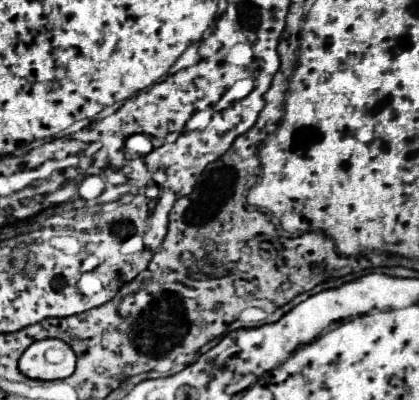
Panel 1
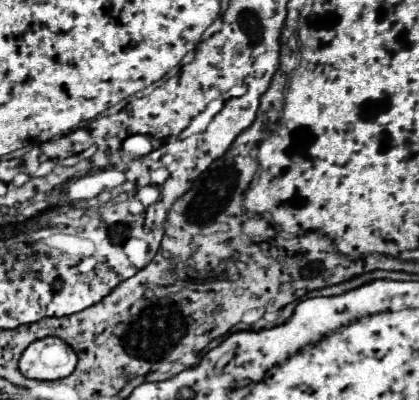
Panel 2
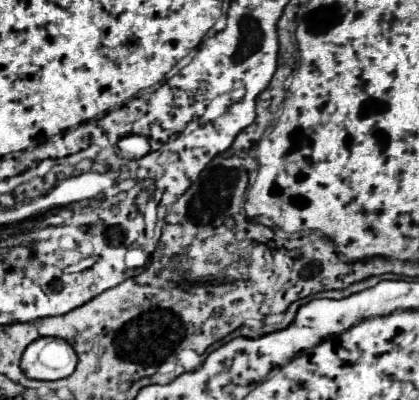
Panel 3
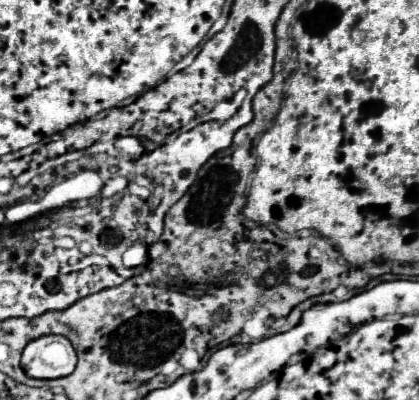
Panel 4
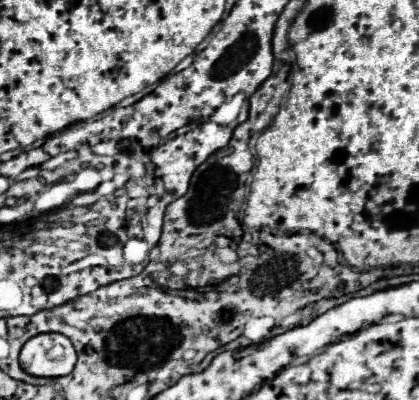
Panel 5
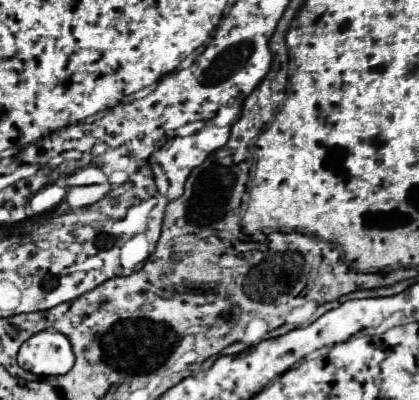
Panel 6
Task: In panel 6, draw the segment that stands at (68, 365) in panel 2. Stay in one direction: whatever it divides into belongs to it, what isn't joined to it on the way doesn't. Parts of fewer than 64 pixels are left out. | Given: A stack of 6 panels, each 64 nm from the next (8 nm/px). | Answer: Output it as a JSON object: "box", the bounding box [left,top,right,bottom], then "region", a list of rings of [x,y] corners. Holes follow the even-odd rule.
{"box":[18,330,74,376],"region":[[[56,330],[38,332],[18,352],[18,364],[36,376],[66,374],[74,366],[74,360],[70,340]]]}

